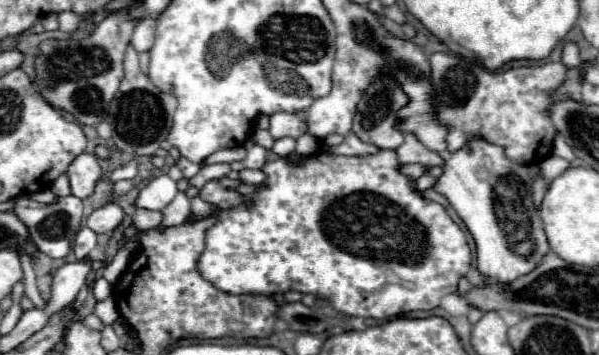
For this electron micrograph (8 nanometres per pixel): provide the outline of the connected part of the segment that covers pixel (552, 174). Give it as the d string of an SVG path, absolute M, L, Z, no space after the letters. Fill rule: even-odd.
M551 154L551 156L547 156L547 158L539 164L539 168L541 168L541 172L543 172L545 178L553 180L553 178L557 178L559 174L563 174L563 172L569 168L569 162L563 160L563 158L559 158L559 156L555 156L555 154Z

